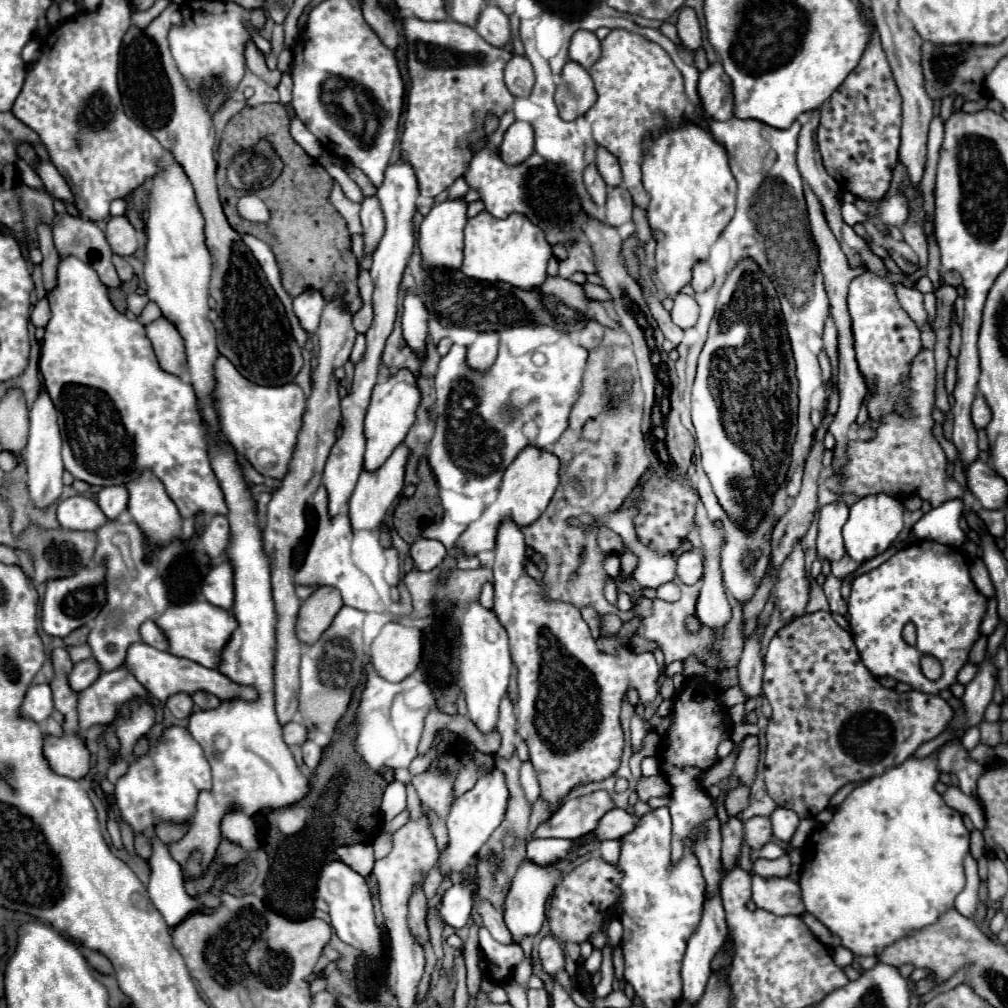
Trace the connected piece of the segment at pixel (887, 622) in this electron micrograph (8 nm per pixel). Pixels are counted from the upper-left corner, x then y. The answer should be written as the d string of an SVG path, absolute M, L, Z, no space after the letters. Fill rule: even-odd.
M927 540L927 542L917 542L905 550L899 550L881 566L857 576L851 584L847 608L849 608L847 612L849 612L849 628L853 634L853 644L857 646L863 664L869 668L869 672L875 678L887 676L897 682L909 684L913 690L939 694L941 690L947 690L957 682L957 672L967 664L969 650L975 644L975 640L981 636L981 620L987 612L987 598L975 588L969 576L969 564L959 550L955 550L953 546ZM907 622L913 622L917 626L915 646L909 646L901 636L901 630ZM921 656L935 656L941 662L943 674L939 680L933 682L923 676L919 664Z

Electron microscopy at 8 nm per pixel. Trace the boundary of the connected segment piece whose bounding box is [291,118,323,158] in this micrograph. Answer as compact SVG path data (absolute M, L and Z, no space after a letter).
M297 118L291 120L291 136L295 138L295 142L297 142L311 158L319 158L319 156L321 156L323 148L321 148L321 144L319 144L319 140L305 128L305 124L303 124L301 120L297 120Z

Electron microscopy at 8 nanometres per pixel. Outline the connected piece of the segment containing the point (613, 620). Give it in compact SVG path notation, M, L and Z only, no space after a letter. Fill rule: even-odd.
M617 614L601 616L601 630L603 630L605 636L617 636L619 628L621 628L621 620L619 620Z

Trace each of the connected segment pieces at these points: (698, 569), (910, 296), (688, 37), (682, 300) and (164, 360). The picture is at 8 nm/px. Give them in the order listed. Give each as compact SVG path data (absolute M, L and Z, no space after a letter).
M697 550L683 552L677 558L677 578L683 584L695 584L703 576L703 558Z
M895 284L895 294L903 310L909 314L909 318L921 328L927 324L927 312L923 308L923 294L917 288L909 288L903 284Z
M683 8L679 12L677 30L679 30L679 38L685 48L697 50L701 46L701 24L699 24L693 8Z
M677 294L675 296L675 306L671 310L671 318L679 328L691 328L695 326L699 318L699 304L695 302L693 296L687 294Z
M165 316L157 318L145 328L149 340L153 342L153 350L157 354L161 368L175 376L181 376L187 370L187 360L185 360L185 342L181 340L177 328L173 328L173 324L165 320Z

